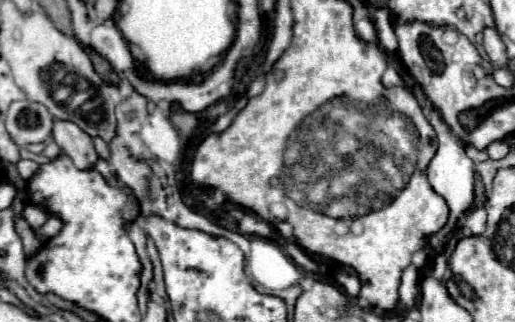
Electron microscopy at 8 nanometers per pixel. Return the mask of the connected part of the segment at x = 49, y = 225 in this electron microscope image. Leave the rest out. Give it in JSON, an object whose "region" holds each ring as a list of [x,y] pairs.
{"region":[[[50,216],[46,222],[44,222],[44,226],[40,226],[40,228],[36,228],[34,230],[34,234],[36,234],[36,238],[38,240],[42,240],[42,242],[46,242],[48,238],[52,238],[54,234],[58,234],[58,230],[62,228],[62,222],[58,222],[58,218],[54,218],[54,216]]]}

